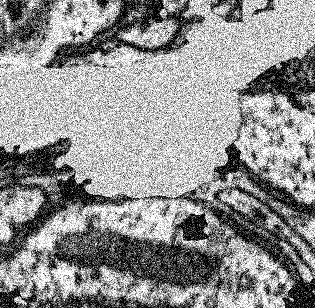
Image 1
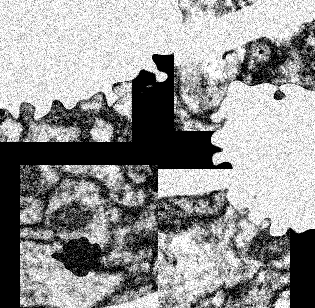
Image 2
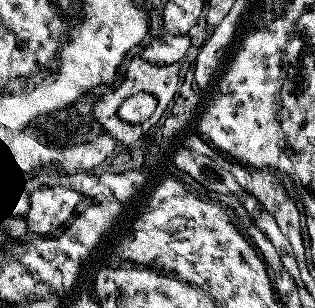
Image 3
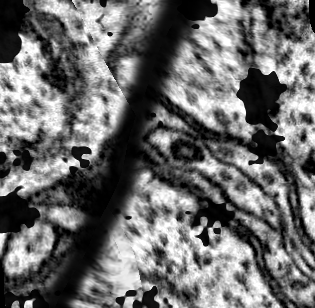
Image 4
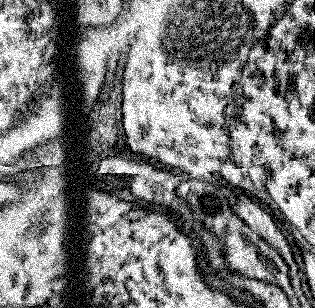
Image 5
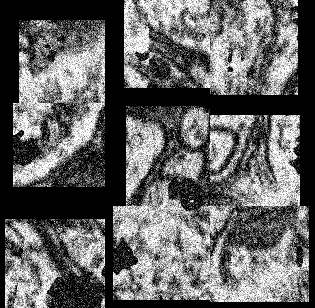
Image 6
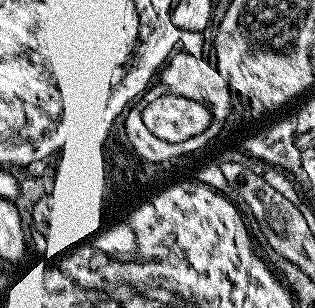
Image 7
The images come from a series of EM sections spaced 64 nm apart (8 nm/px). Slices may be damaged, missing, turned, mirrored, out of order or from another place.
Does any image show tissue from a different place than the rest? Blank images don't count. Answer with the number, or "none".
2

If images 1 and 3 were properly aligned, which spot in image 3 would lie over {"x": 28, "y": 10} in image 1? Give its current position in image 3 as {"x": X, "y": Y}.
{"x": 33, "y": 45}

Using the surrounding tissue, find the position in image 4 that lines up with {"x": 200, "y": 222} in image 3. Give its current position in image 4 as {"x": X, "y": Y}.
{"x": 169, "y": 209}

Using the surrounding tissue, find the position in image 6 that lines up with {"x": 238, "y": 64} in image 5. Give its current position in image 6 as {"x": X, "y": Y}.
{"x": 291, "y": 242}

